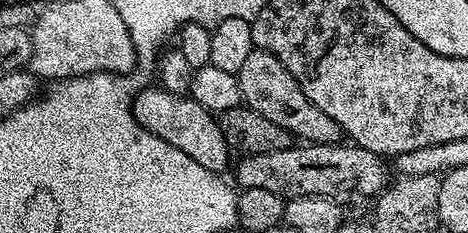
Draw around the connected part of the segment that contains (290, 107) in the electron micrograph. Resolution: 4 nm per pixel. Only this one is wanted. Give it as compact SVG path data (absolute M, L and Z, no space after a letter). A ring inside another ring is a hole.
M252 49L250 56L246 56L238 77L243 105L284 128L292 134L293 139L313 146L330 146L341 141L340 125L330 120L330 116L326 116L322 108L310 104L298 80L294 80L294 76L290 76L290 72L282 68L282 60L278 60L278 56L274 56L270 51Z

